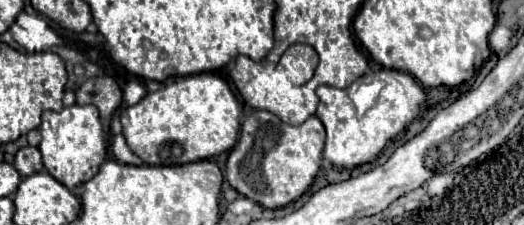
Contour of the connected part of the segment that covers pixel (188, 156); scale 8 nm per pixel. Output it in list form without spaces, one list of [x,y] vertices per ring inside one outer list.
[[[200,73],[178,77],[126,109],[124,137],[128,147],[146,165],[184,165],[230,151],[238,141],[240,111],[242,107],[230,85],[218,75]]]

